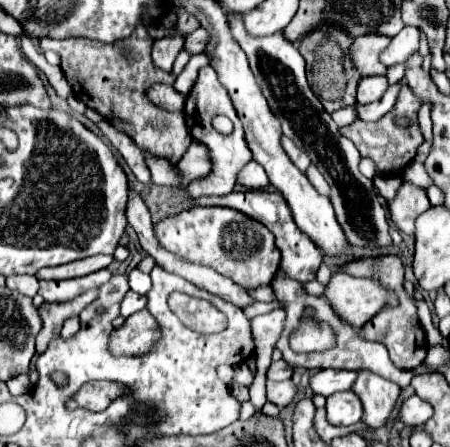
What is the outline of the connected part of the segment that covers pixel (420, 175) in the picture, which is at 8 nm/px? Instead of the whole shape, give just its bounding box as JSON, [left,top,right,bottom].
[402,163,434,189]

